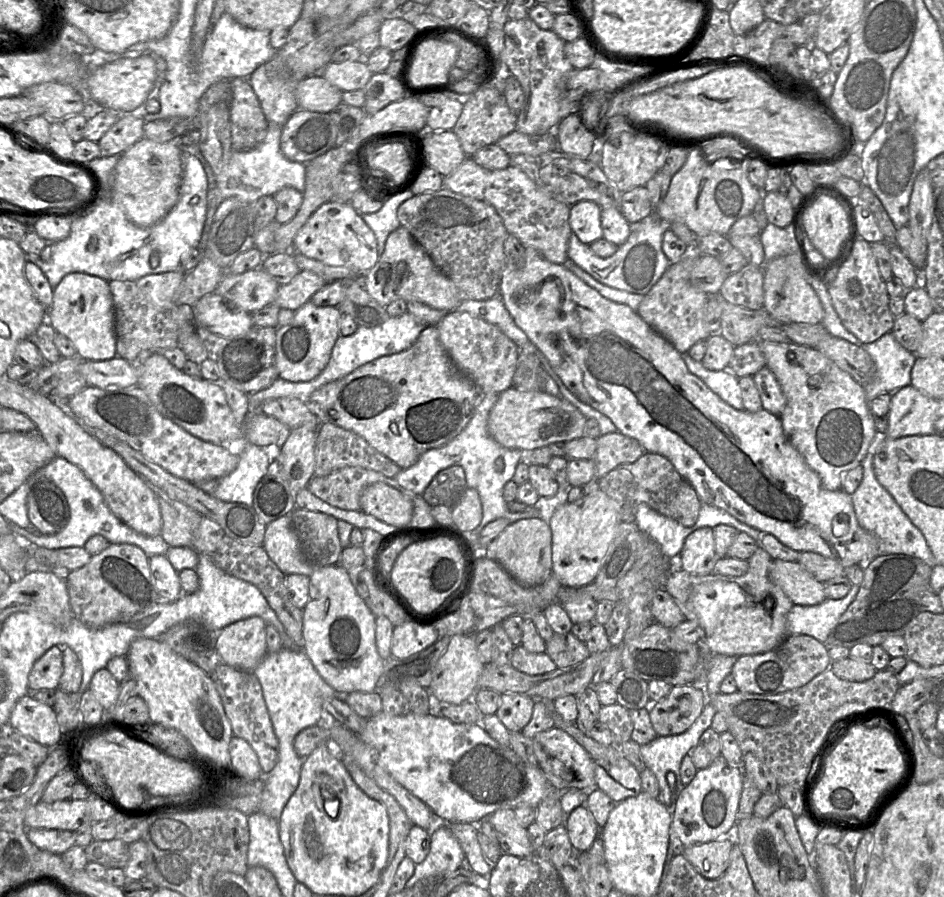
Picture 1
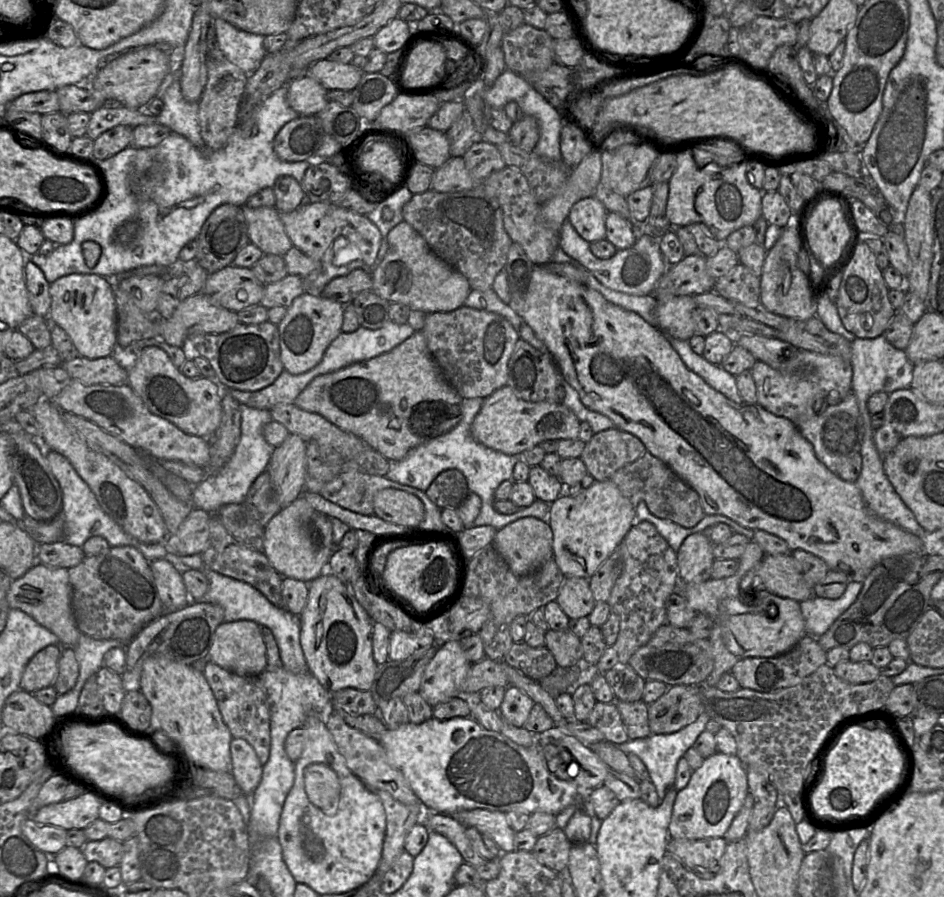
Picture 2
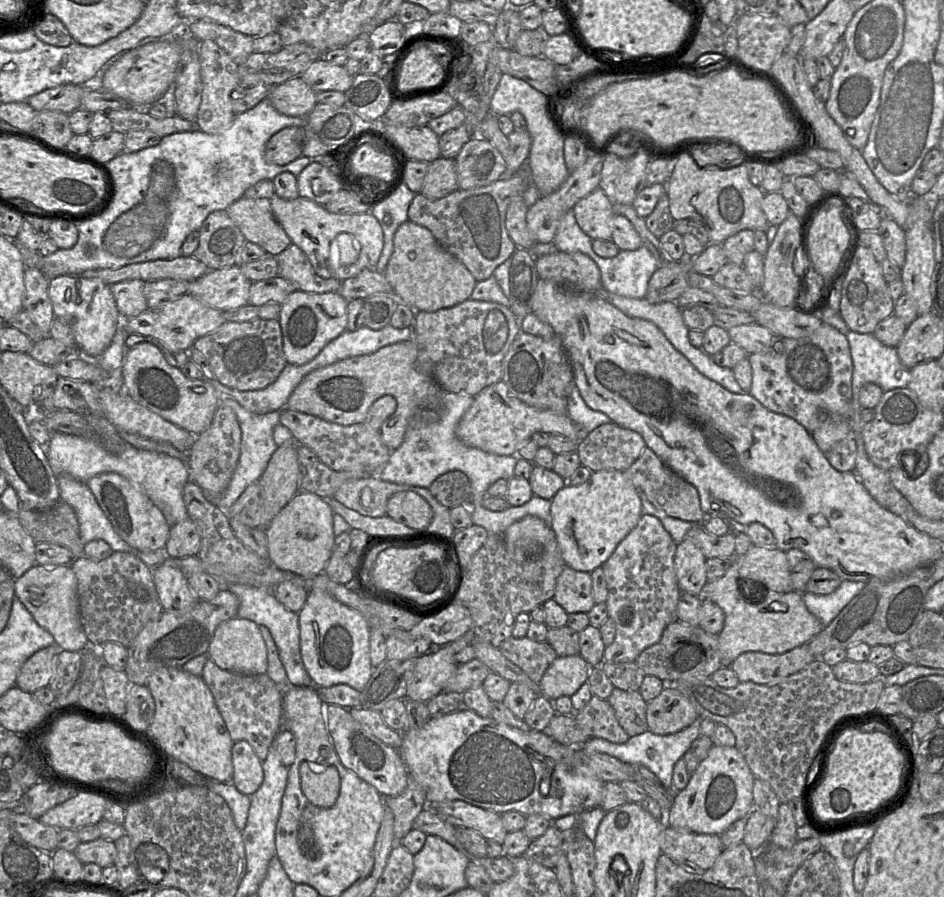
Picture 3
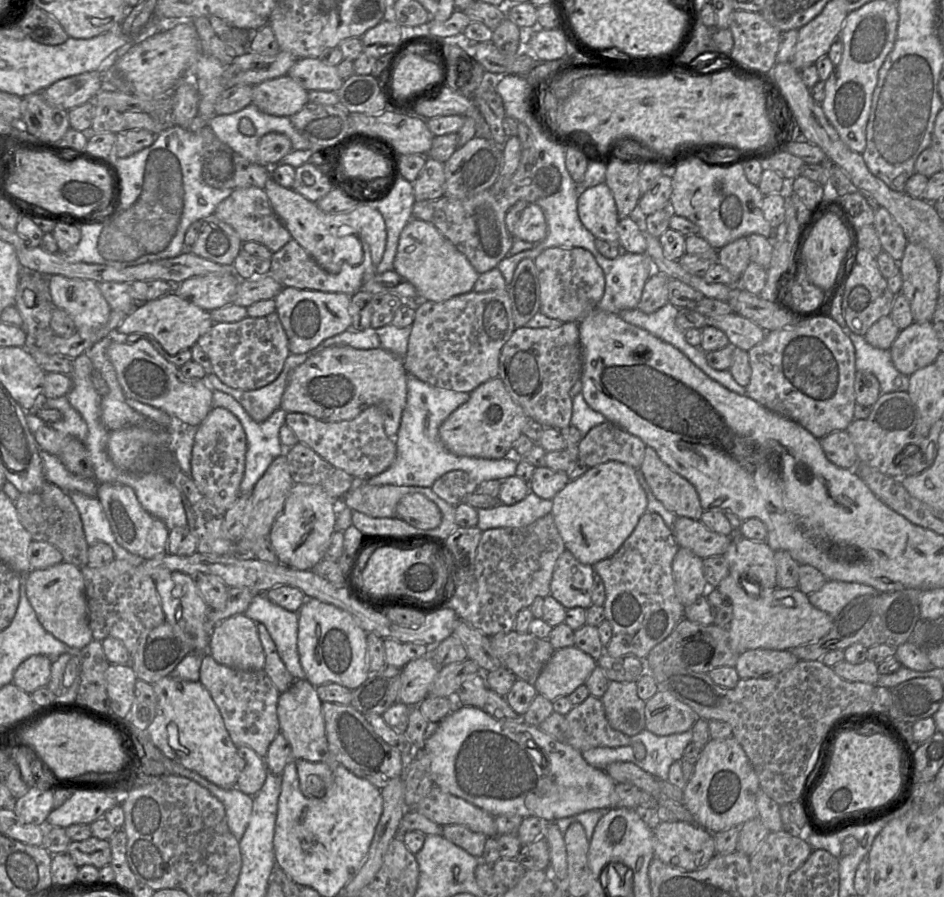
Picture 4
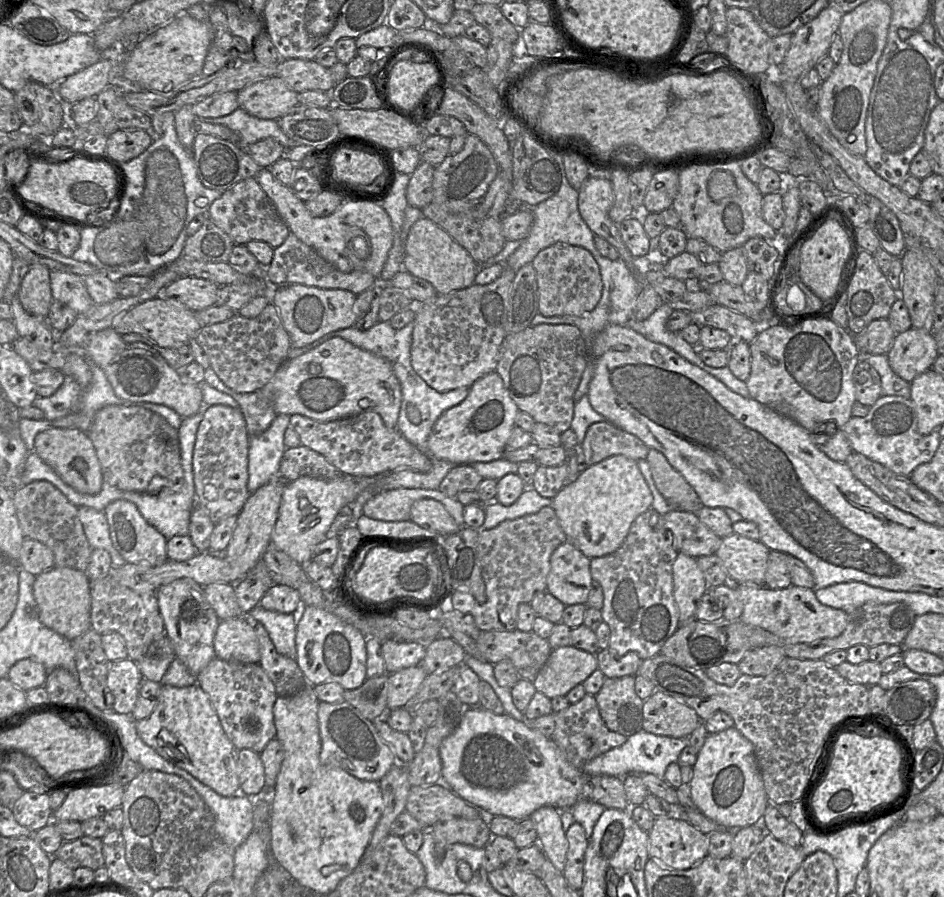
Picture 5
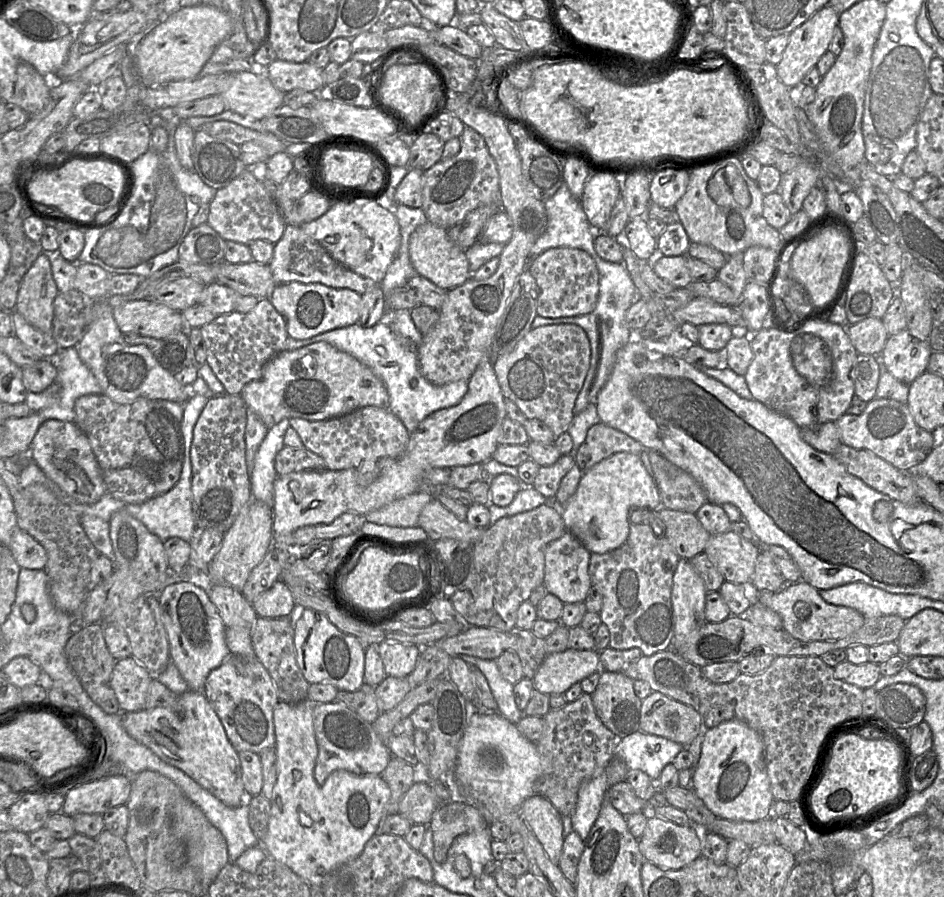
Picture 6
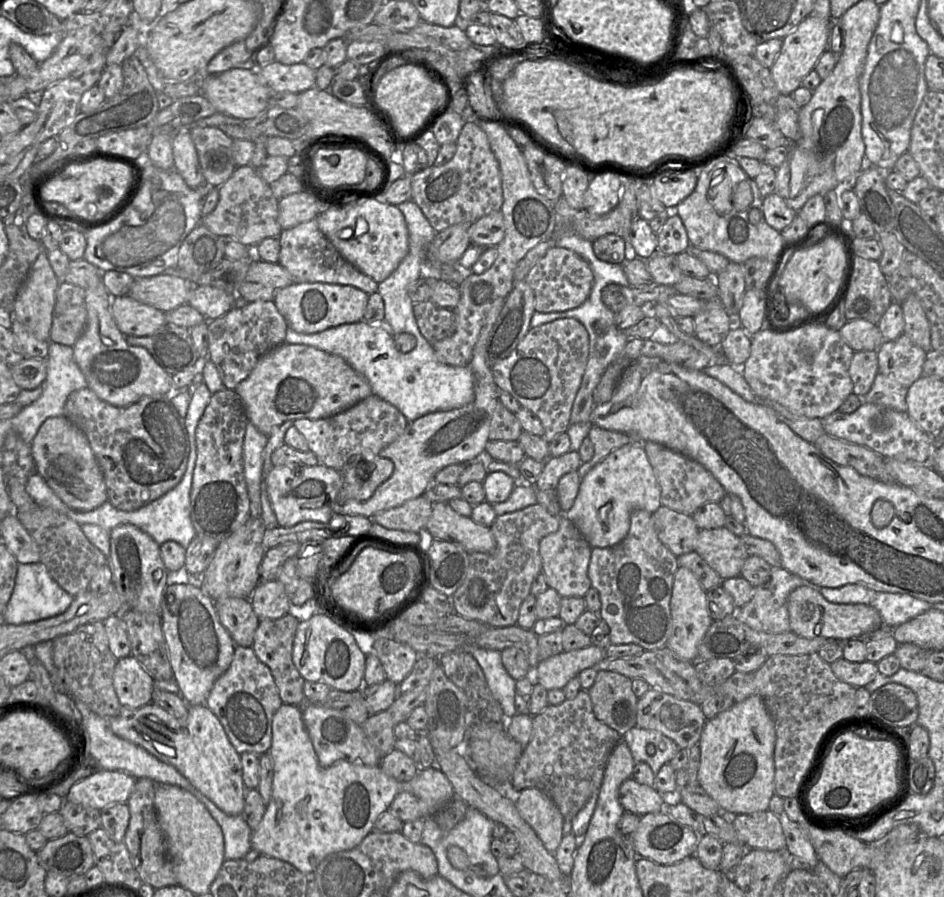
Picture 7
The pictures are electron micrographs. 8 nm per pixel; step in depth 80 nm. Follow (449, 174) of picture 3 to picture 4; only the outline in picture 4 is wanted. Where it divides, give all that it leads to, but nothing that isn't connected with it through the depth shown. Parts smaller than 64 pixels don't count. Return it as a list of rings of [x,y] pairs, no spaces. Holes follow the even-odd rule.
[[[426,157],[426,163],[412,182],[415,201],[436,200],[445,194],[444,163]]]

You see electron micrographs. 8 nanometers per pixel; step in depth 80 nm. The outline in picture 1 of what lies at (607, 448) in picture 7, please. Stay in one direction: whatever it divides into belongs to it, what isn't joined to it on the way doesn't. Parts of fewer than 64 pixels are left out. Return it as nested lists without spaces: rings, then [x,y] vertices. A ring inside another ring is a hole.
[[[619,431],[600,435],[596,441],[596,452],[591,458],[595,465],[596,479],[602,478],[619,465],[634,463],[645,453],[637,440]]]

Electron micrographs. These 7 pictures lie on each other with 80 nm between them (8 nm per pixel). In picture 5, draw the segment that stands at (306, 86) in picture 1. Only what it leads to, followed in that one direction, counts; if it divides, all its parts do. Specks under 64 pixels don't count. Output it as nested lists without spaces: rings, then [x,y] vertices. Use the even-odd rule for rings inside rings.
[[[278,75],[257,81],[237,92],[240,108],[250,115],[277,120],[298,105],[298,93]]]

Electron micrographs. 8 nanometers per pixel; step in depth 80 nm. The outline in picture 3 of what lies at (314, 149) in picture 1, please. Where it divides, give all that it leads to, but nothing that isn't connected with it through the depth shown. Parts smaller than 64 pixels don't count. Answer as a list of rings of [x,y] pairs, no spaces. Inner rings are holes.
[[[290,126],[275,133],[266,143],[266,160],[282,166],[301,157],[308,141],[305,129],[308,126]]]

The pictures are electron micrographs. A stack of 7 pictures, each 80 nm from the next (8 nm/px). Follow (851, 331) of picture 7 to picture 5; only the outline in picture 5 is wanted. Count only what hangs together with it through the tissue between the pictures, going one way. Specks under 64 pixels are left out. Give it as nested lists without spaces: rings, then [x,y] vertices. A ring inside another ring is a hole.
[[[876,319],[862,333],[854,335],[854,340],[861,354],[887,355],[895,336],[887,319]]]

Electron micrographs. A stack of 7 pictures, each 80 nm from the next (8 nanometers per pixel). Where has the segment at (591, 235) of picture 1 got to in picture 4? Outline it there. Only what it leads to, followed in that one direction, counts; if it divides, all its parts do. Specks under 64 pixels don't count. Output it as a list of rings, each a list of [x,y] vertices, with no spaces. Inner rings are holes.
[[[601,183],[579,194],[579,218],[595,238],[619,245],[619,215],[610,188]]]

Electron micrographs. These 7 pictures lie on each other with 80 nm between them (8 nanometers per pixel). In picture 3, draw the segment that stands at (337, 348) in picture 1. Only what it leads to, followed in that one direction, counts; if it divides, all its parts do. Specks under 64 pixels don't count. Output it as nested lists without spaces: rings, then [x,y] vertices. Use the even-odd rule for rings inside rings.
[[[391,324],[379,330],[362,326],[356,331],[344,331],[329,342],[314,360],[302,367],[297,374],[319,369],[350,357],[372,354],[391,344],[413,339],[412,327],[396,328]]]

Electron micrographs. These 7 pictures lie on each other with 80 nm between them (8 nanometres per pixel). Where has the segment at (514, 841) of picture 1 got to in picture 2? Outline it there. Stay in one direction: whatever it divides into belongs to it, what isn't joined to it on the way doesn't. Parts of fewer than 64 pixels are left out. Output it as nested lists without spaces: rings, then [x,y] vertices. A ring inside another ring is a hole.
[[[485,809],[461,810],[453,816],[467,827],[489,835],[502,853],[514,851],[515,831],[509,826],[506,813]]]

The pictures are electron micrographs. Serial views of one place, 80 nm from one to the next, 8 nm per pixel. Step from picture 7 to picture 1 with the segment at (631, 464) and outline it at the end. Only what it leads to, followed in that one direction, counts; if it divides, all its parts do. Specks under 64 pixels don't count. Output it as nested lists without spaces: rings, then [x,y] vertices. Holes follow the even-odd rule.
[[[600,489],[554,511],[550,520],[552,572],[564,588],[584,587],[595,580],[620,523],[618,504]]]

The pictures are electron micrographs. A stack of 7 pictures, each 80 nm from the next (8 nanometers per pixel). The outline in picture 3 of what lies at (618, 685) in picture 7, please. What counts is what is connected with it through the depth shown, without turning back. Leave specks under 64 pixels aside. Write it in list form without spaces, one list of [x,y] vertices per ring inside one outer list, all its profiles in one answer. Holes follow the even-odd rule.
[[[614,688],[607,701],[612,706],[618,723],[629,737],[649,730],[646,720],[647,703],[639,691]]]

